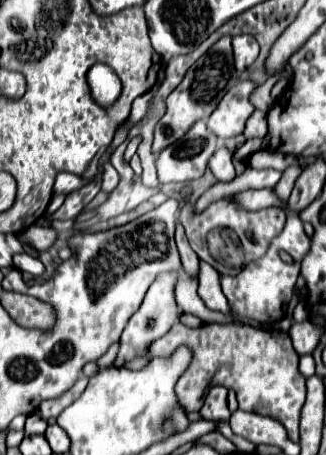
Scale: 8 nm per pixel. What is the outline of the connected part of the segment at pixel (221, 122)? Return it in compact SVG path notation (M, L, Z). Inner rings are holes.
M239 81L225 93L225 97L217 105L217 109L209 115L207 127L221 141L243 133L245 121L253 113L253 105L249 103L249 93L253 89L255 89L255 85L251 81Z

